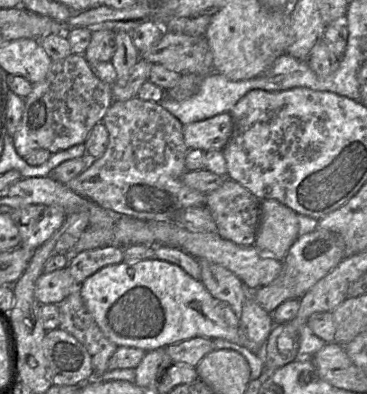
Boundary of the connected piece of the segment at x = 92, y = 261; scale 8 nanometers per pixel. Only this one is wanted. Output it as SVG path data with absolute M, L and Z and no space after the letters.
M102 247L70 255L68 269L76 286L101 268L124 261L125 247Z

